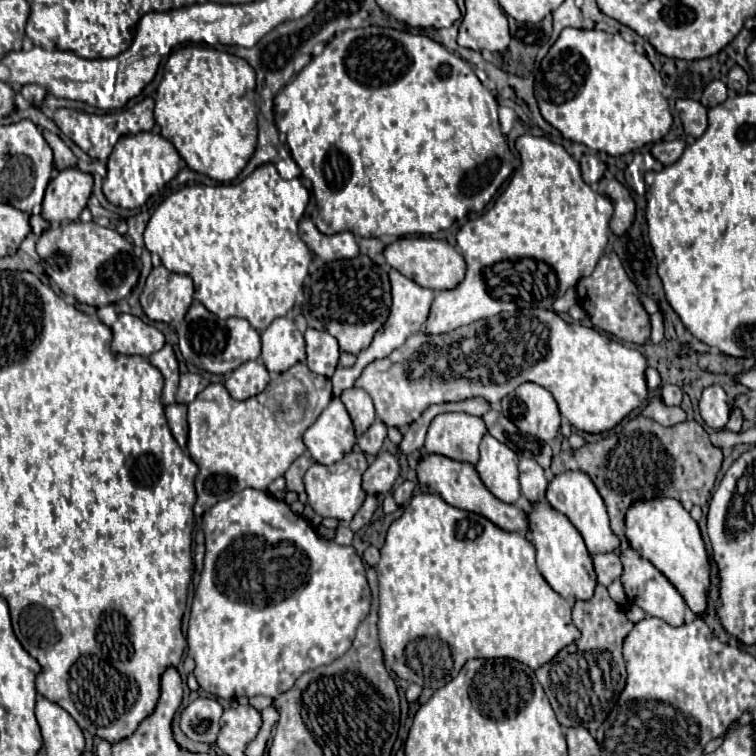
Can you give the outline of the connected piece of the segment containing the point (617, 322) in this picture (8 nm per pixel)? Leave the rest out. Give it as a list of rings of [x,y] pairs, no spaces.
[[[612,251],[600,257],[594,273],[576,285],[578,305],[586,311],[592,325],[628,343],[644,345],[650,339],[650,315],[640,301],[640,287],[628,277],[620,257]]]

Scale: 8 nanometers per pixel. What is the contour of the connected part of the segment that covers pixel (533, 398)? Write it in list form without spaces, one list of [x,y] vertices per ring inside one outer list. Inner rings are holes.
[[[522,383],[502,399],[502,415],[522,433],[552,441],[560,431],[560,411],[550,391],[536,383]]]

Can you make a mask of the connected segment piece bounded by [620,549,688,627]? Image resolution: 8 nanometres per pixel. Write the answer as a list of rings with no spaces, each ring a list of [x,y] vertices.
[[[626,549],[622,551],[622,563],[624,563],[624,575],[622,575],[622,583],[624,583],[624,591],[628,595],[628,599],[632,603],[636,603],[640,609],[644,609],[648,615],[664,619],[668,625],[672,627],[680,627],[686,623],[686,611],[688,605],[684,601],[684,597],[678,593],[678,589],[646,559],[638,557],[638,553],[634,549]]]

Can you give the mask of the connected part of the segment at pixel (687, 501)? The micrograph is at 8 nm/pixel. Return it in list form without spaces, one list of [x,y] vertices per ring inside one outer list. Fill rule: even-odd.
[[[638,415],[626,423],[620,433],[612,433],[600,443],[588,443],[580,449],[562,451],[552,459],[552,473],[560,475],[566,469],[582,469],[598,493],[602,495],[610,517],[624,517],[630,503],[650,497],[674,497],[688,511],[694,505],[704,507],[710,499],[710,491],[716,483],[716,475],[722,465],[722,451],[708,439],[704,427],[696,421],[684,421],[682,425],[662,427],[654,419]],[[706,465],[706,485],[704,485]]]

